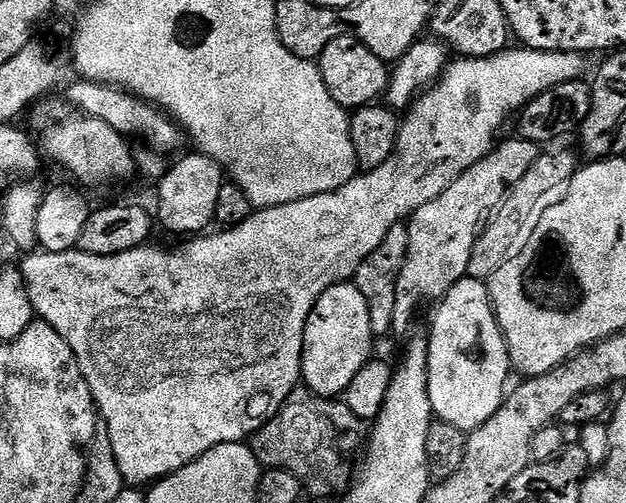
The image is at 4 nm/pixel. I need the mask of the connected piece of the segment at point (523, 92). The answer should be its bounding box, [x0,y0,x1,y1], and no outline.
[20,46,587,486]

